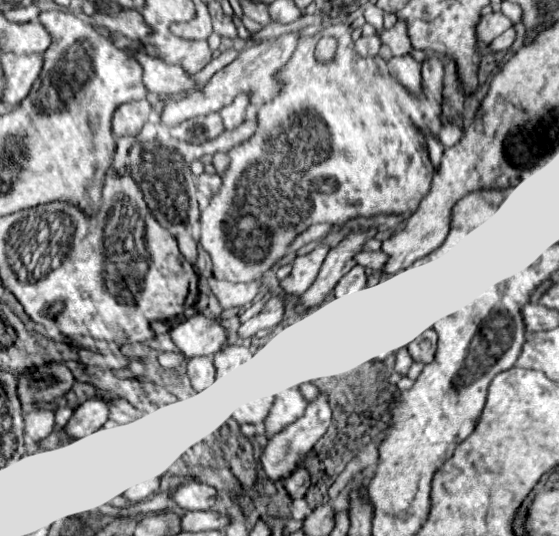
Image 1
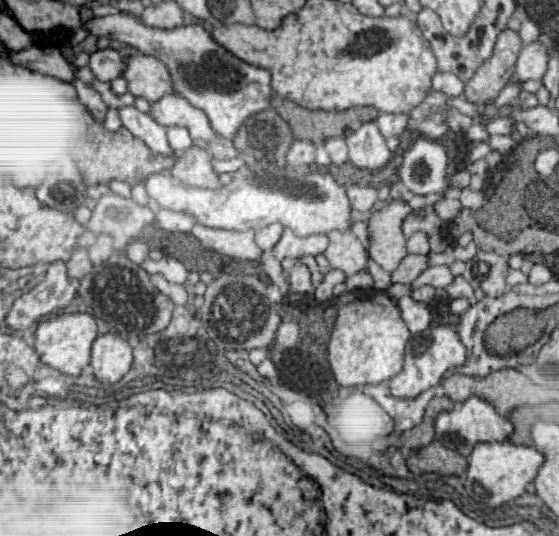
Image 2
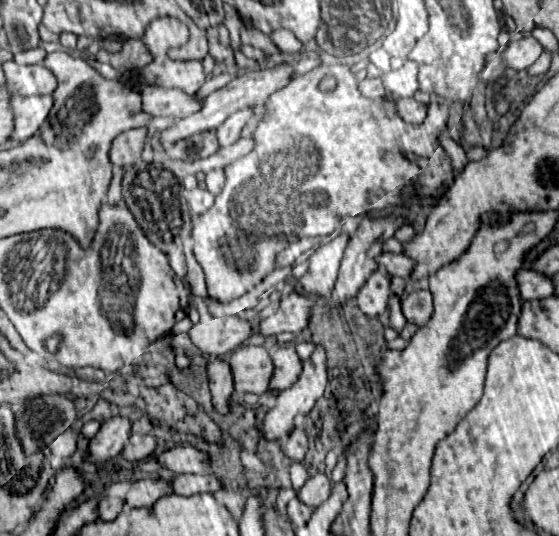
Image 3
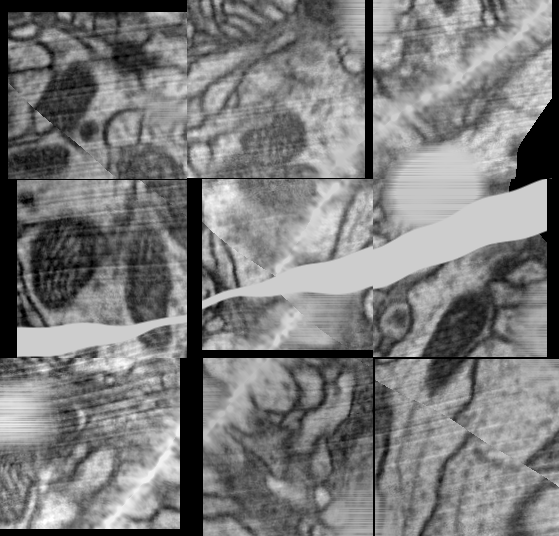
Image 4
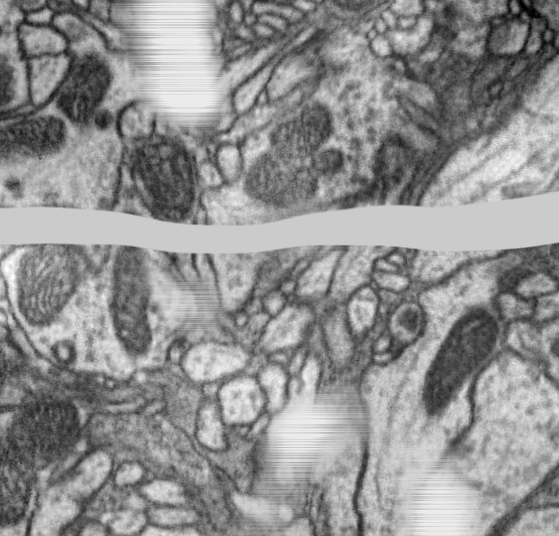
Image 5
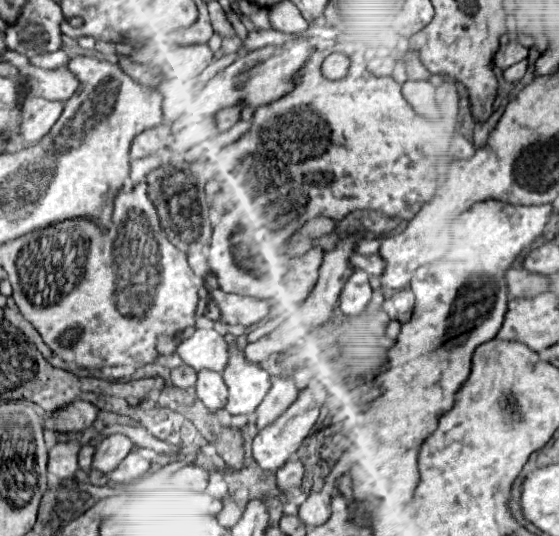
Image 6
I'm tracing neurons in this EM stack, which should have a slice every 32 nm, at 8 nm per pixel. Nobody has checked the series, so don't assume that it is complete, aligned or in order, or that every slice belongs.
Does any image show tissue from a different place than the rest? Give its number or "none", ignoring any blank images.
2

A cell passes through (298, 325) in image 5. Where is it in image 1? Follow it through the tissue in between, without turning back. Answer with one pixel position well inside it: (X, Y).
(273, 313)

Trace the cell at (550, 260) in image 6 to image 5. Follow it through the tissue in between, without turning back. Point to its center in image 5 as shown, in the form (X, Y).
(534, 284)

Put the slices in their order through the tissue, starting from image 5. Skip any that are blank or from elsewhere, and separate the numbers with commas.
5, 4, 3, 1, 6

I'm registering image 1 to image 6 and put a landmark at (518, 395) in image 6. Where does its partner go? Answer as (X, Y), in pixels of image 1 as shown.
(533, 420)

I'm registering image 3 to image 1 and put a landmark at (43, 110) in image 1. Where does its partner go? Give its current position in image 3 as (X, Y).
(45, 145)

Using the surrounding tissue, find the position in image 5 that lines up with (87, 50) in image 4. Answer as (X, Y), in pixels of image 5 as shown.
(102, 38)

